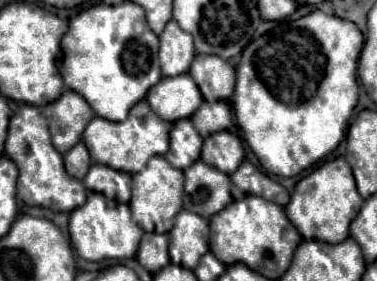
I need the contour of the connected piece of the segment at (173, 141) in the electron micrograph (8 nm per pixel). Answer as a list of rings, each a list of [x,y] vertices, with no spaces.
[[[180,119],[170,131],[170,149],[164,159],[176,169],[186,169],[188,165],[200,159],[200,149],[202,137],[196,133],[192,121]]]

